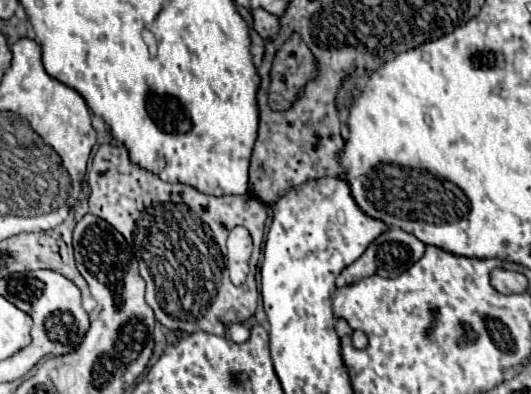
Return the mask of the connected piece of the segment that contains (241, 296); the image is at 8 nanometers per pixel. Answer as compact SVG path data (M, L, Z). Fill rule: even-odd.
M111 144L99 146L97 154L93 156L93 164L87 180L91 186L89 212L107 220L115 230L119 230L125 236L125 240L133 248L141 276L147 282L147 304L153 308L155 318L161 326L169 330L185 330L191 334L199 330L217 334L217 324L245 322L255 316L257 300L259 300L259 292L255 286L255 272L261 254L265 222L267 222L265 204L257 202L249 194L217 198L217 196L201 194L187 184L167 184L155 174L131 164L125 146L111 146ZM237 224L249 228L255 244L251 256L251 272L243 286L235 286L229 280L229 272L225 266L225 240L229 228L235 228Z

